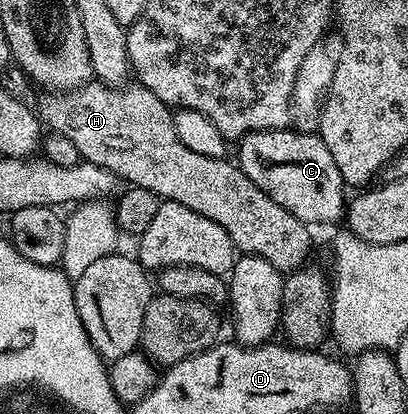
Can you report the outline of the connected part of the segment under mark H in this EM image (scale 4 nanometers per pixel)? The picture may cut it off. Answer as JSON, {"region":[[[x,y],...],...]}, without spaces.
{"region":[[[103,83],[81,85],[67,95],[49,96],[52,98],[48,105],[38,109],[38,113],[51,132],[66,135],[70,143],[78,147],[83,160],[110,171],[129,186],[154,191],[165,201],[177,201],[182,203],[182,207],[190,207],[190,211],[198,211],[198,215],[206,219],[214,219],[214,223],[218,223],[218,227],[230,235],[232,245],[241,254],[266,259],[266,263],[284,275],[301,268],[309,260],[308,252],[312,249],[309,226],[290,215],[286,207],[274,203],[266,191],[250,183],[239,164],[232,162],[231,165],[224,157],[207,157],[198,155],[198,151],[190,151],[190,147],[180,142],[176,128],[172,126],[174,113],[169,105],[158,99],[158,95],[154,95],[154,91],[145,85],[132,84],[127,87],[109,87]]]}

